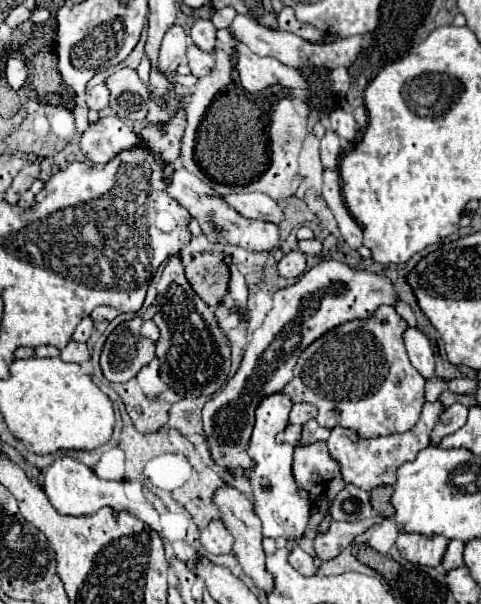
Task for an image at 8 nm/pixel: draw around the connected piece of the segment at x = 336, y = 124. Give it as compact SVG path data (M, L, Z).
M336 108L330 112L330 128L344 140L352 142L358 136L358 128L356 128L356 120L352 118L352 114L348 114L342 108Z

